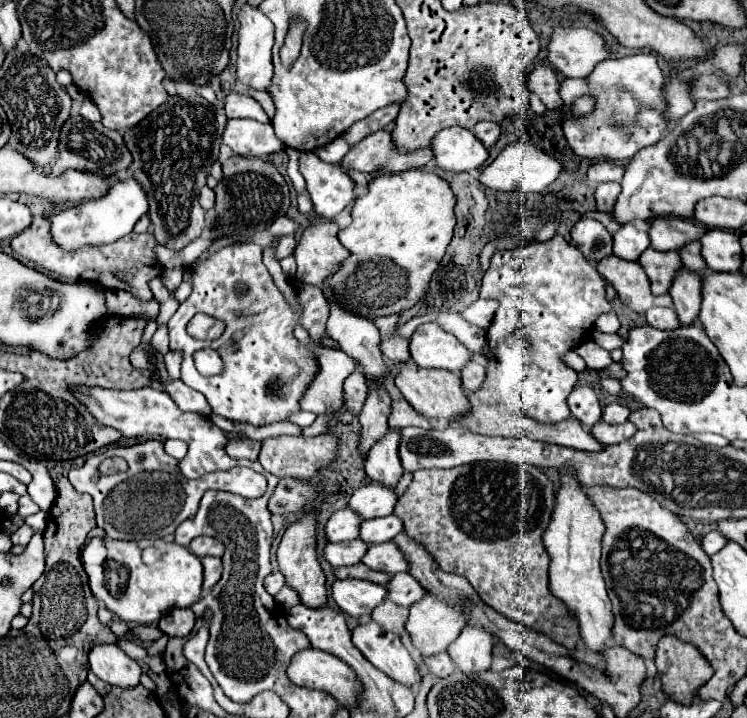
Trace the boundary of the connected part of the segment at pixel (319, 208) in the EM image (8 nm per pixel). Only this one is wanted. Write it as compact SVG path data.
M315 152L299 156L299 172L307 182L317 216L331 220L355 200L355 182L351 176L341 166L321 162Z

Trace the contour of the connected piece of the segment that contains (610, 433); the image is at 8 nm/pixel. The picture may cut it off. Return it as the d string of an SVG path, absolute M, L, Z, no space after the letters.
M627 420L625 424L621 424L621 426L611 426L611 424L599 422L599 424L595 424L595 426L591 428L592 436L605 446L630 438L636 431L637 428L635 424L629 422L629 420Z

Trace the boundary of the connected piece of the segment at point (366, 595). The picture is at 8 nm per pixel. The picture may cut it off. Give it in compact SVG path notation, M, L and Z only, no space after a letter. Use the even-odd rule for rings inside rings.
M337 580L333 584L333 600L335 604L353 618L363 614L371 614L377 604L387 598L387 588L367 582L367 580Z

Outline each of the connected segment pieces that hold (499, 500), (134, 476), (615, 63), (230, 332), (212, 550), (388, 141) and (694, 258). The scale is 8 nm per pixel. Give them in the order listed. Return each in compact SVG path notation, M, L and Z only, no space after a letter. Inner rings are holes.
M477 462L449 470L417 470L413 475L405 473L401 477L395 493L401 496L395 514L405 522L405 532L433 556L443 572L467 578L481 600L503 616L535 628L565 648L573 650L577 646L577 620L569 614L565 604L555 600L547 586L549 554L541 544L541 534L551 520L555 492L553 484L543 472L539 472L539 468L513 466L505 462Z
M157 440L127 448L113 446L92 453L89 460L81 468L73 468L67 478L77 492L89 492L89 495L93 496L97 526L105 530L107 540L143 540L173 534L183 520L197 512L197 504L203 496L203 490L227 490L241 494L243 498L259 498L267 488L265 476L251 468L217 470L200 479L189 480L181 476L179 462L171 458L163 450L163 444ZM109 456L123 456L129 464L129 470L121 474L101 476L97 468L101 460Z
M655 52L625 56L619 60L603 60L587 78L565 78L561 84L565 106L569 106L573 98L581 94L593 94L597 98L597 106L591 114L583 118L567 116L563 120L563 132L571 150L589 160L621 162L631 160L641 148L657 144L657 140L661 140L663 132L669 128L661 116L665 110L663 84L665 76L659 68L659 56Z
M245 242L245 244L237 244L237 246L223 246L215 252L211 252L207 258L197 260L191 266L191 286L193 286L193 292L189 294L189 298L177 308L177 312L169 320L171 350L183 350L185 352L185 360L183 360L183 366L181 366L181 380L189 388L195 388L197 392L201 392L207 398L213 414L221 414L221 416L225 416L233 422L249 422L253 426L265 426L265 424L271 424L271 422L281 422L289 414L297 412L299 410L299 398L305 394L309 382L317 374L317 358L315 358L313 352L305 350L297 342L297 338L293 336L293 326L301 320L301 324L309 330L311 338L315 338L317 342L319 342L319 338L327 336L325 334L325 322L327 322L327 316L329 316L329 304L327 304L323 292L319 288L303 284L303 290L297 292L299 302L303 306L303 314L297 316L291 310L291 306L285 302L281 292L275 288L273 278L263 264L263 248L259 244L253 244L253 242ZM235 284L245 284L247 292L243 296L237 296L235 294ZM197 312L205 312L213 318L223 320L225 322L225 332L217 340L195 340L195 338L191 338L185 332L185 326L187 326L189 318L195 316ZM203 348L211 348L211 350L219 352L219 356L223 360L223 372L219 376L197 374L193 354L197 350L203 350Z
M199 536L191 542L189 550L203 558L203 556L221 556L221 552L225 552L225 546L217 540L217 538L211 538L211 536Z
M379 130L367 138L363 138L359 144L355 144L341 160L341 166L345 170L357 170L357 172L375 172L379 168L385 168L387 172L405 172L411 168L421 168L433 158L431 148L415 150L409 154L399 154L393 148L393 138L387 130Z
M689 242L687 246L683 246L679 250L679 254L681 254L681 260L683 260L685 268L693 270L699 278L703 278L703 274L707 270L707 264L705 264L705 260L701 256L701 244L699 242Z

